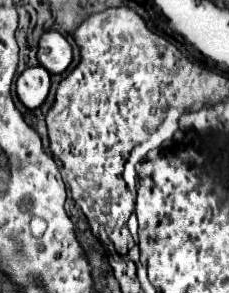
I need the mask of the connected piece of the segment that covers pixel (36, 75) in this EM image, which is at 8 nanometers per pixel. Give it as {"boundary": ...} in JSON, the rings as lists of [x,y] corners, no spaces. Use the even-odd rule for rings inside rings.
{"boundary":[[[41,65],[27,67],[17,79],[17,95],[27,109],[37,109],[49,93],[49,73]]]}

